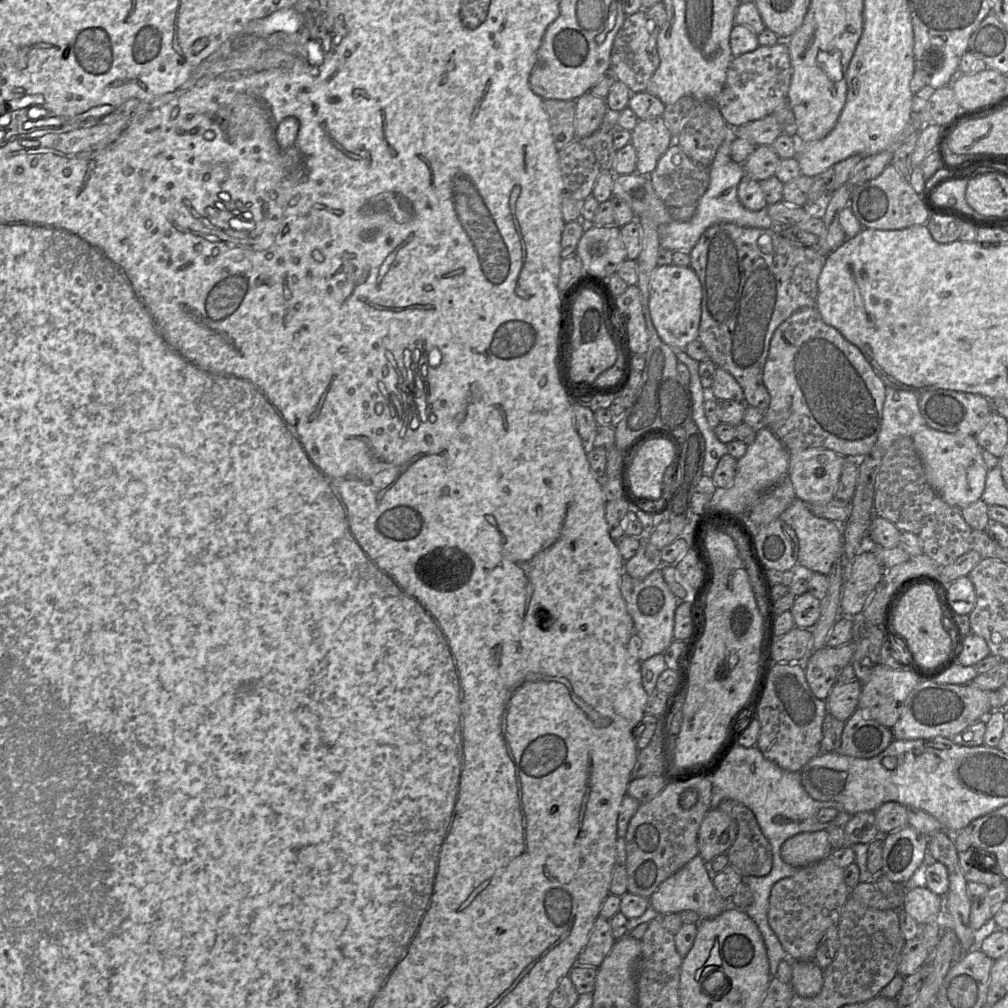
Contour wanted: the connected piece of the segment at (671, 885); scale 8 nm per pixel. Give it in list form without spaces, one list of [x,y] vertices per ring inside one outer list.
[[[698,854],[658,886],[649,897],[649,905],[660,915],[694,911],[701,919],[708,919],[721,914],[730,905],[730,901],[719,894],[708,875],[705,861]]]

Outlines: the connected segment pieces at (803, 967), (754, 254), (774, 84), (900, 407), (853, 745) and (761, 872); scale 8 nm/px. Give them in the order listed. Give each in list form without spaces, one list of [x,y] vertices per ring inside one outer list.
[[[791,960],[791,985],[795,994],[814,997],[823,986],[823,969],[814,960]]]
[[[720,223],[709,227],[701,235],[697,244],[691,251],[690,267],[697,274],[702,287],[701,320],[698,338],[707,349],[709,359],[711,359],[717,367],[721,367],[728,371],[739,383],[744,392],[744,403],[747,406],[756,407],[763,412],[766,412],[768,409],[770,404],[770,395],[763,382],[763,371],[769,352],[770,341],[777,327],[794,312],[803,307],[816,306],[818,294],[817,282],[825,262],[825,257],[826,256],[822,255],[815,247],[795,245],[793,242],[782,236],[780,228],[750,228],[742,227],[734,223]]]
[[[780,40],[773,46],[759,45],[754,51],[732,59],[724,87],[713,102],[726,123],[738,128],[771,115],[779,106],[788,103],[791,77],[791,58],[786,41]]]
[[[886,387],[881,430],[876,445],[886,451],[898,438],[913,436],[926,426],[918,405],[918,394],[909,390]]]
[[[857,709],[845,722],[839,752],[850,757],[869,759],[879,755],[894,740],[892,729]]]
[[[723,799],[718,809],[737,824],[736,838],[726,852],[729,863],[743,877],[762,877],[770,873],[773,865],[772,848],[754,813],[742,803],[731,799]]]

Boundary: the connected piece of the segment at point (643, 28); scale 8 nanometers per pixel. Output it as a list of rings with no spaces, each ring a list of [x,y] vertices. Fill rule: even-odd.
[[[640,9],[627,15],[622,27],[617,32],[611,51],[610,69],[618,80],[626,84],[631,94],[645,92],[649,80],[660,64],[657,51],[659,27],[647,16],[646,9]]]

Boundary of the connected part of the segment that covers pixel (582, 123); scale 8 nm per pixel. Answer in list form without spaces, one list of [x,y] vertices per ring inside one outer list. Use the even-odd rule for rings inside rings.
[[[586,92],[576,99],[574,116],[575,139],[591,136],[608,113],[605,99]]]

